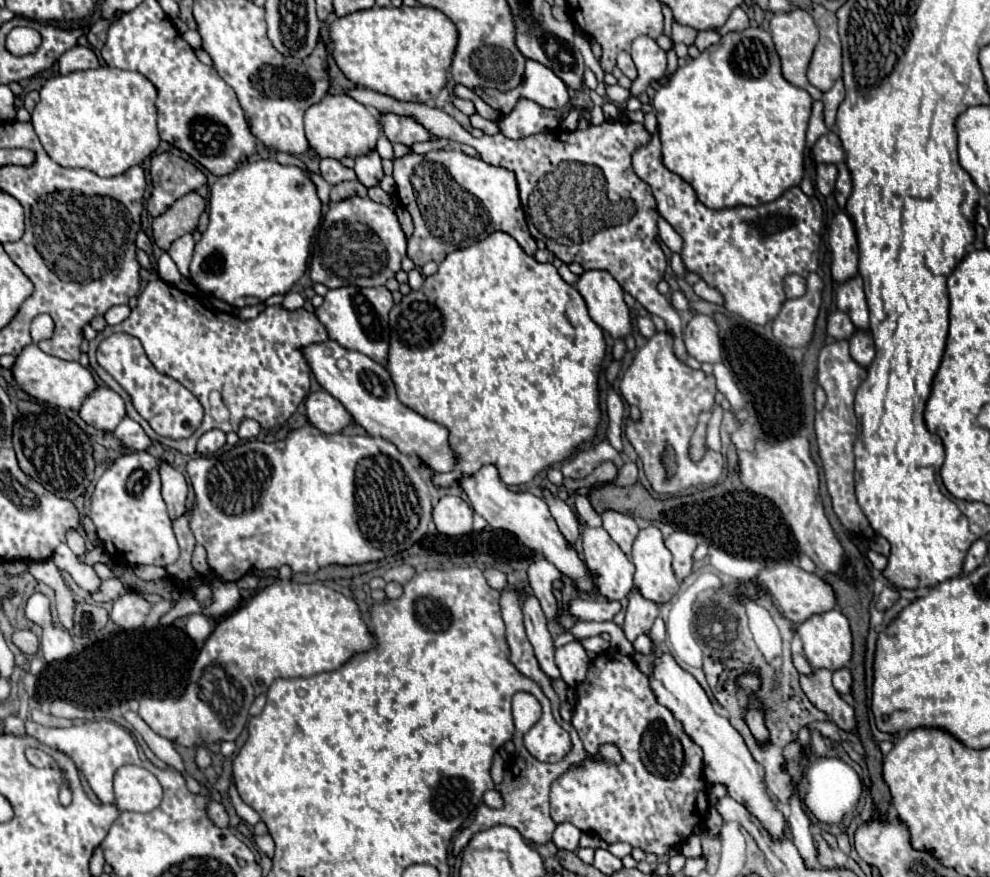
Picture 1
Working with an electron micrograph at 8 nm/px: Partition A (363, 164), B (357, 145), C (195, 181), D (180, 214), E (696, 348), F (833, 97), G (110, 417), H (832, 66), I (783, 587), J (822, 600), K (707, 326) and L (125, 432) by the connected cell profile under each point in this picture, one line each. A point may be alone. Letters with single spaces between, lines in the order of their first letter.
A
B
C
D
E K
F
G
H
I J
L

